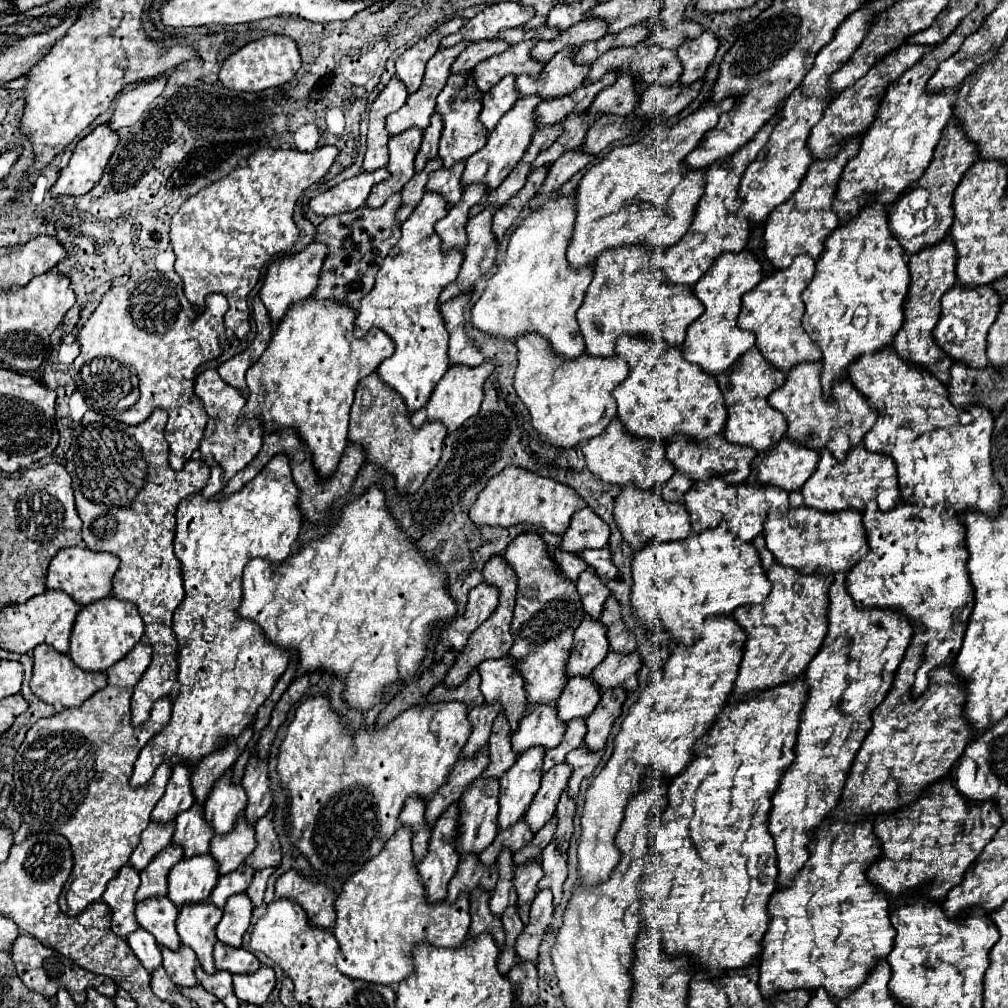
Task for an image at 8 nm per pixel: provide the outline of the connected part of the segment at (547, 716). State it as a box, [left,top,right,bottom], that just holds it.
[512,705,564,755]

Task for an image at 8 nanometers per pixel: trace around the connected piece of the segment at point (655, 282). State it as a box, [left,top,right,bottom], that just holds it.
[578,249,704,357]

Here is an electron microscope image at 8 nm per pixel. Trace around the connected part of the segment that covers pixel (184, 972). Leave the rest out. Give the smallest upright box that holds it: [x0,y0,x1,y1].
[160,945,198,987]

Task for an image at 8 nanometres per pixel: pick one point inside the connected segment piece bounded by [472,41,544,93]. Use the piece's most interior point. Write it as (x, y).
(516, 61)

